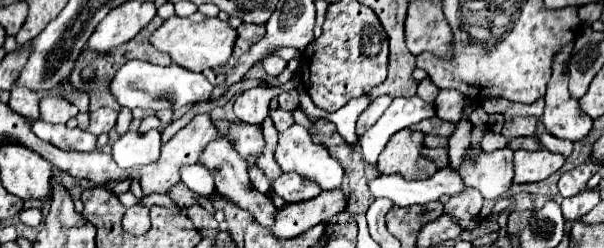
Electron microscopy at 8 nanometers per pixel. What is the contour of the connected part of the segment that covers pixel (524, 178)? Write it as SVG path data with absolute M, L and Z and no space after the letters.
M515 150L515 184L527 184L527 182L541 182L555 174L563 166L563 156L553 154L549 150L537 150L537 152L527 152L527 150Z

